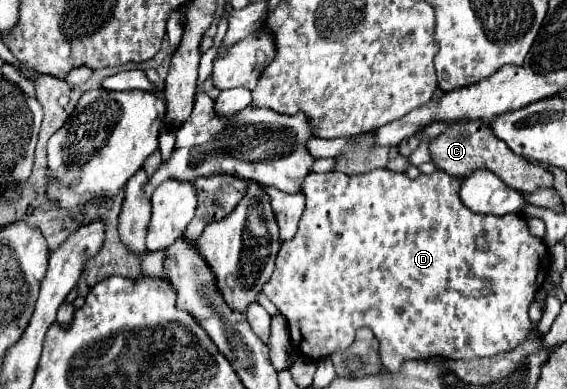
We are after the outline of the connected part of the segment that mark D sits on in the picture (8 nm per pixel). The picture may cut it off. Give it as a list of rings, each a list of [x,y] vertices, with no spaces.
[[[373,169],[363,175],[345,175],[339,171],[326,173],[309,173],[303,181],[303,193],[307,197],[305,213],[299,221],[297,235],[291,241],[285,241],[279,249],[279,255],[275,259],[275,271],[265,283],[263,293],[267,299],[281,311],[281,315],[289,323],[289,333],[293,341],[293,349],[303,355],[305,359],[325,359],[333,355],[335,351],[345,351],[353,339],[355,331],[359,327],[369,327],[375,337],[381,343],[381,361],[383,367],[389,371],[397,371],[403,359],[427,359],[433,355],[449,357],[449,359],[475,359],[475,357],[493,357],[503,351],[511,351],[517,347],[529,333],[531,321],[527,315],[529,305],[535,299],[535,293],[539,289],[537,283],[537,271],[539,271],[539,255],[541,255],[541,283],[547,277],[549,269],[549,253],[541,239],[533,237],[519,213],[509,215],[481,215],[473,213],[469,207],[463,205],[459,197],[461,179],[451,177],[445,171],[435,171],[431,175],[419,175],[417,179],[409,179],[405,173],[389,171],[389,169]]]

